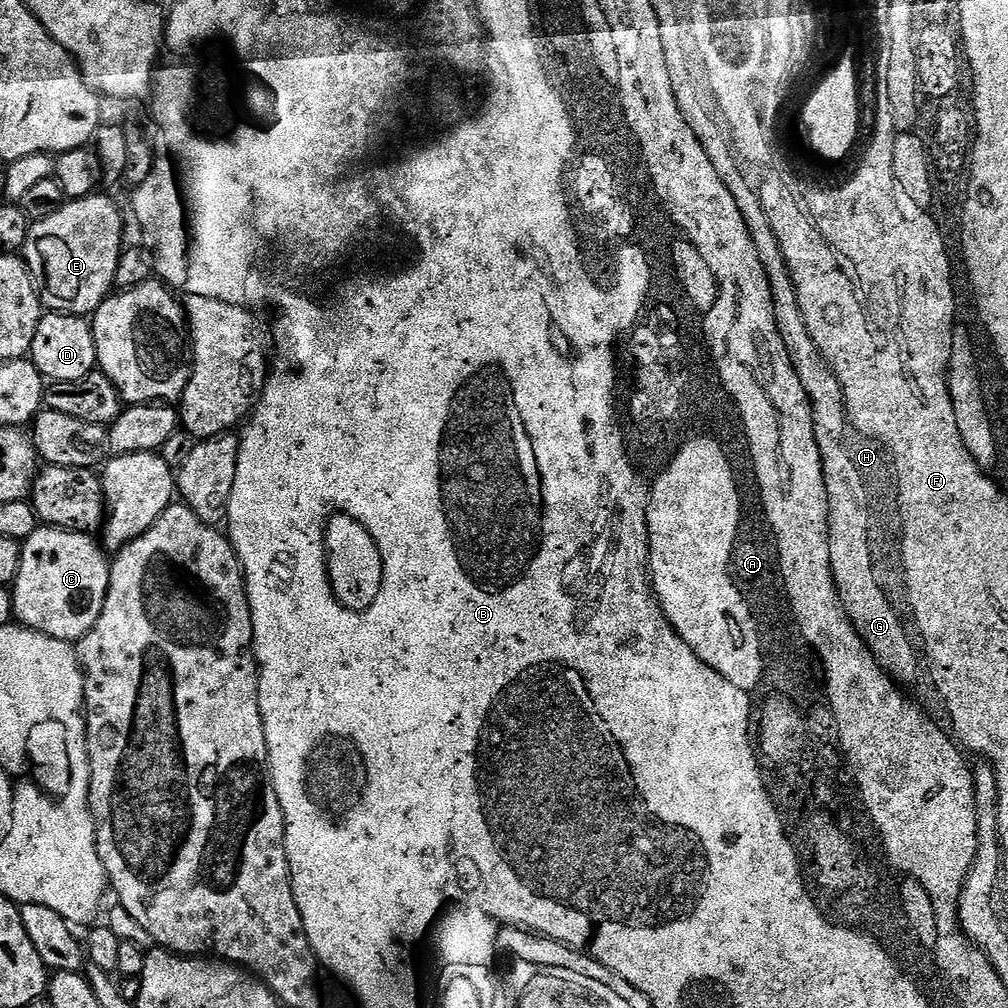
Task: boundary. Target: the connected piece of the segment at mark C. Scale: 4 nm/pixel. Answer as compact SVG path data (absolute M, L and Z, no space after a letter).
M41 526L28 540L23 541L22 566L18 570L18 578L11 585L12 601L16 611L15 619L25 628L46 634L50 638L79 642L98 622L98 614L102 614L102 606L108 593L109 557L99 543L92 540L87 532L71 532L69 528Z

